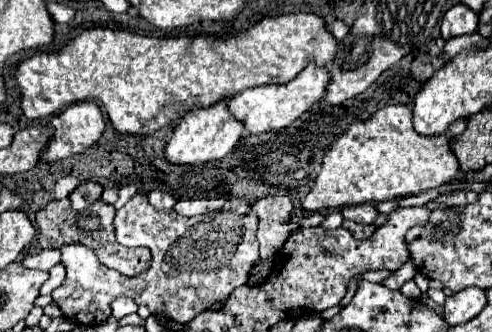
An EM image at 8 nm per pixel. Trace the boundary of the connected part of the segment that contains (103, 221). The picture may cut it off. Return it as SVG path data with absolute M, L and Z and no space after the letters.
M61 199L61 201L49 201L47 207L37 211L35 217L37 217L35 221L37 221L37 229L39 229L37 241L39 241L41 249L61 249L63 245L81 243L81 245L87 245L89 249L93 249L103 265L117 269L119 273L123 273L127 277L135 277L151 265L151 251L147 247L145 247L145 253L135 253L129 247L123 247L117 243L115 233L113 233L113 217L115 217L113 205L93 203L79 213L71 207L69 199Z

